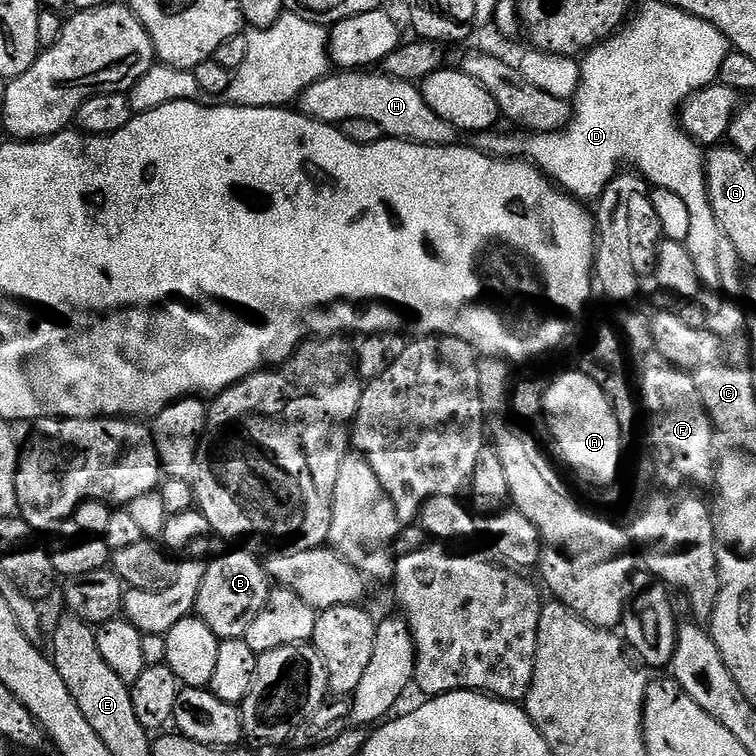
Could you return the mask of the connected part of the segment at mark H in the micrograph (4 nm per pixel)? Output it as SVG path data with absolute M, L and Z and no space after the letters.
M340 70L335 74L324 76L301 93L298 108L303 115L333 126L350 118L366 118L382 126L385 137L409 140L411 144L452 146L457 143L456 128L450 122L442 122L426 106L426 98L413 81L398 80L380 70Z

